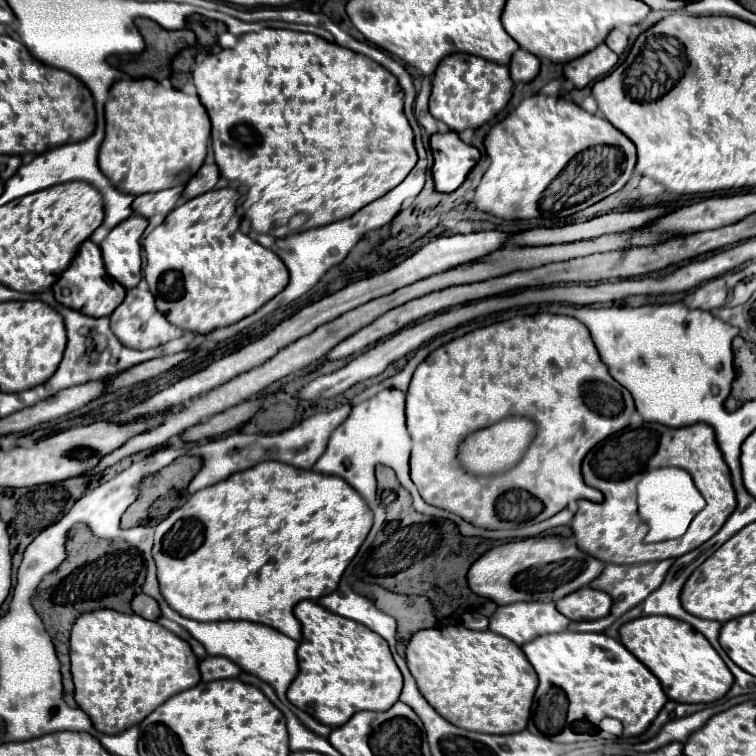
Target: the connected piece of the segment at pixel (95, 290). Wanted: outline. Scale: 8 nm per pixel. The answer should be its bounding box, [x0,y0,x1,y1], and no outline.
[53,240,125,316]

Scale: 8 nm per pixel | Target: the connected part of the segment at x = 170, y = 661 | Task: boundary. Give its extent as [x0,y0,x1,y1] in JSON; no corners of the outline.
[69,610,199,734]

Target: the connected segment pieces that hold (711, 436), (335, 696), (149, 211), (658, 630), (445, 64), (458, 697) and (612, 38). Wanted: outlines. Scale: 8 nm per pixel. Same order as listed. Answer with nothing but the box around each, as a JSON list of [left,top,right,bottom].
[[573,423,737,564],[287,600,403,726],[133,186,183,218],[619,616,733,702],[429,52,513,132],[405,626,537,734],[605,28,627,54]]

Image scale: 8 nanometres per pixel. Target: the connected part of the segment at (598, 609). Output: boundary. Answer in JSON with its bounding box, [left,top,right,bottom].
[557,586,611,620]

